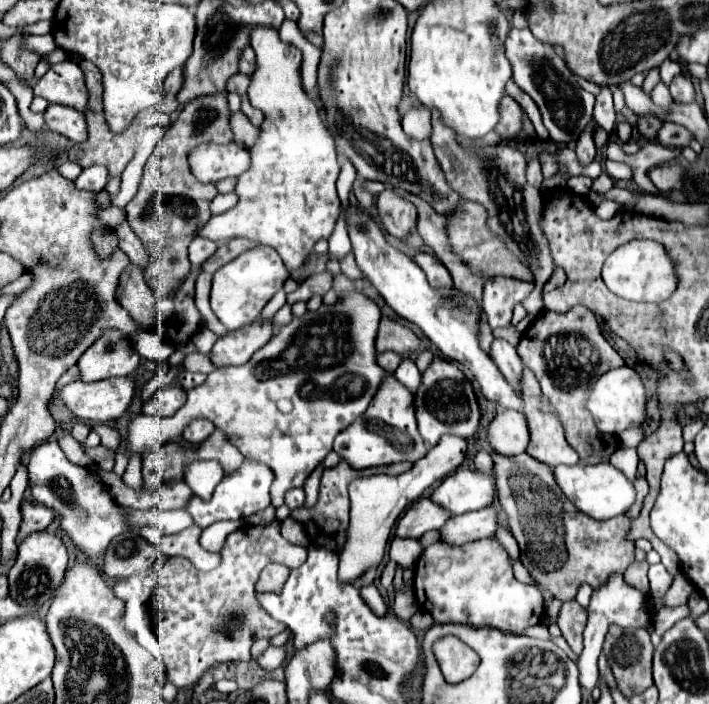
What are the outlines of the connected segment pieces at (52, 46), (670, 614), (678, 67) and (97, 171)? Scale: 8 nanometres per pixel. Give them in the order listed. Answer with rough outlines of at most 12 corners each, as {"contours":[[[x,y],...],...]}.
{"contours":[[[52,34],[26,36],[24,46],[40,54],[50,54],[58,46]],[[687,605],[661,608],[653,624],[661,637],[690,615]],[[666,60],[660,76],[670,84],[676,74],[682,74],[682,64]],[[104,166],[84,168],[75,186],[100,192],[106,186]]]}

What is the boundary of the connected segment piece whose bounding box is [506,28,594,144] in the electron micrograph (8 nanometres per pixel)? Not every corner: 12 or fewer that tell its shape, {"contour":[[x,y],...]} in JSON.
{"contour":[[528,28],[510,30],[512,80],[568,144],[592,120],[594,96]]}

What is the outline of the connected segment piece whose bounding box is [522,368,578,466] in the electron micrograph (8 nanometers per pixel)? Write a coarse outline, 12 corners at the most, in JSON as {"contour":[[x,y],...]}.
{"contour":[[528,368],[524,414],[526,452],[548,466],[578,462],[564,428]]}

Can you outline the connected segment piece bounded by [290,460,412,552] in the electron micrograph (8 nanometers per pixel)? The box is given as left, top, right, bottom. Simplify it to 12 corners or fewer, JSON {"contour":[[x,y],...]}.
{"contour":[[342,460],[326,468],[314,508],[290,516],[312,544],[340,552],[350,519],[350,482],[384,472],[410,462],[352,470]]}

